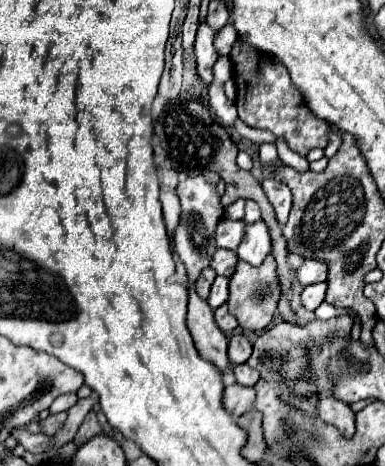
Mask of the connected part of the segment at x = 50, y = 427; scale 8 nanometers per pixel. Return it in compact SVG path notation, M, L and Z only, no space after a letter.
M57 412L57 414L49 414L45 420L41 420L41 432L47 434L47 436L53 436L65 422L67 418L67 412Z

